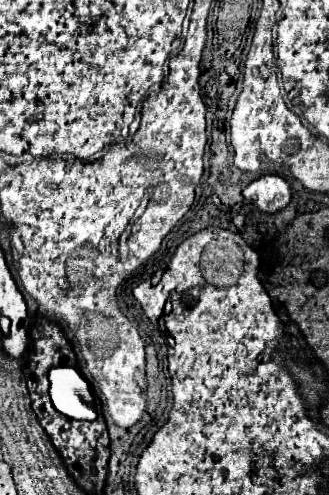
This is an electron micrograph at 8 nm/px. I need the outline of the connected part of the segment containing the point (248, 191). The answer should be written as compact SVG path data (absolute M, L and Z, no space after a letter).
M264 174L246 186L242 190L242 196L248 202L252 202L258 210L274 214L290 202L292 192L290 192L290 184L284 178L280 178L276 174Z

